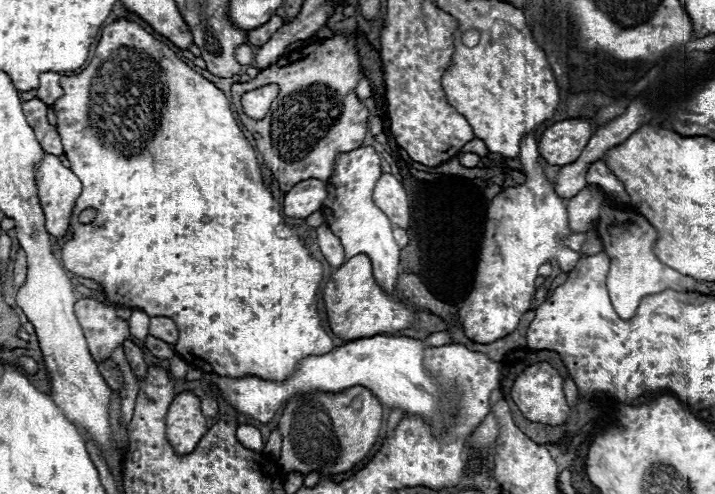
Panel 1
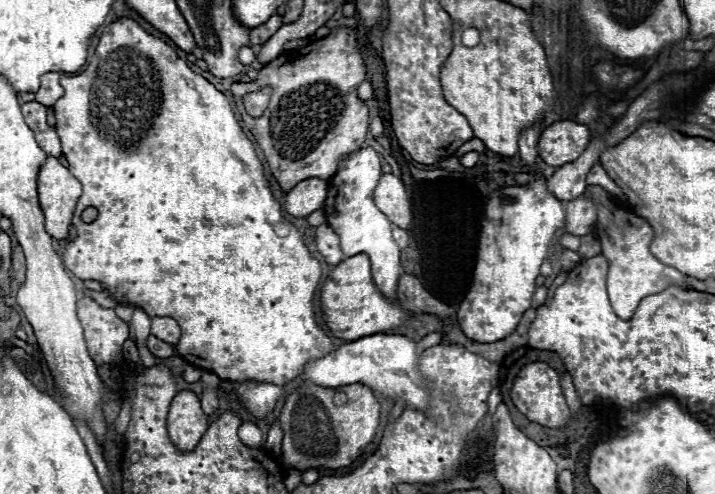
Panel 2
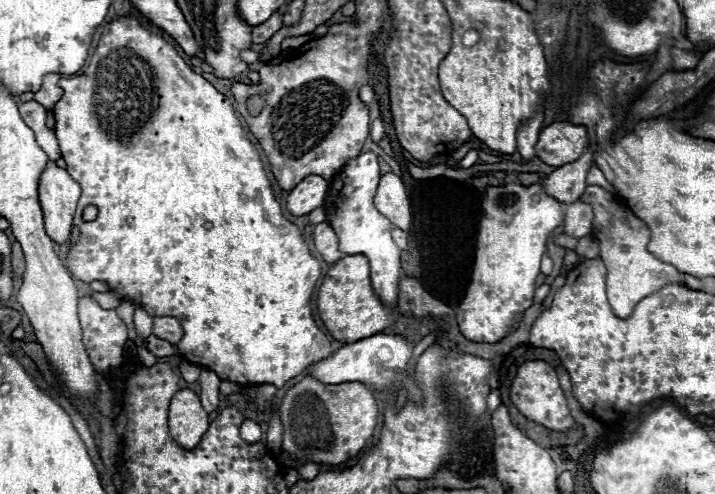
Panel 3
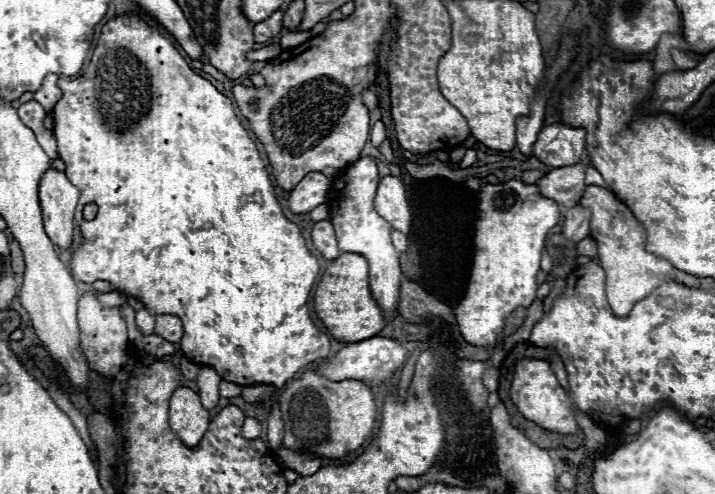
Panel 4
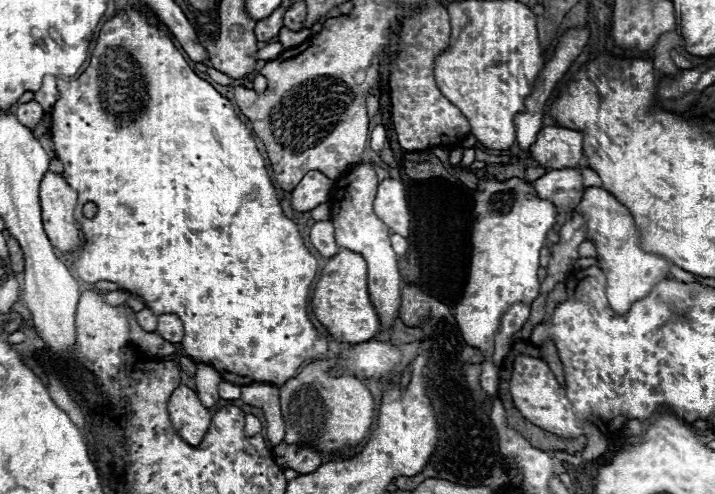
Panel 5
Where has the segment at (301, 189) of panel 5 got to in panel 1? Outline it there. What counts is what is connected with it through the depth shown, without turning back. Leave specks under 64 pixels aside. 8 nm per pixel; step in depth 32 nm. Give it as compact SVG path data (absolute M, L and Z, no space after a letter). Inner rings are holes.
M310 178L298 182L284 198L284 212L292 218L308 218L322 208L326 198L326 182Z

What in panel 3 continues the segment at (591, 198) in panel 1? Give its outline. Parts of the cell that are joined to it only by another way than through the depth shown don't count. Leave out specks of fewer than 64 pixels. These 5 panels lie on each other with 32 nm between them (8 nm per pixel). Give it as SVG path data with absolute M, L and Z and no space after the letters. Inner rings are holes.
M582 200L572 206L564 206L564 234L572 238L584 238L592 228L592 208Z

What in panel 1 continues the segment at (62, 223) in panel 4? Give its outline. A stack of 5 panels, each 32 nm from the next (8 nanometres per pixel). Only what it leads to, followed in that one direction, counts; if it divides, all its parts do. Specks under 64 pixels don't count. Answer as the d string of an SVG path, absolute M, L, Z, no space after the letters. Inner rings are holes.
M46 154L40 164L36 164L36 186L40 204L46 216L46 230L62 238L70 226L72 208L82 192L80 180L62 166L58 156Z

